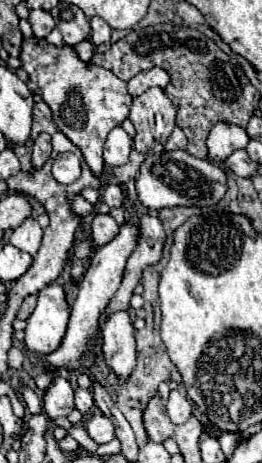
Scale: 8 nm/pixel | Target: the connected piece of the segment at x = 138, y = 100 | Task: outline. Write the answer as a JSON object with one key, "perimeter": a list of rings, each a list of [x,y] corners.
{"perimeter":[[[150,87],[146,93],[132,99],[128,119],[136,127],[134,149],[148,153],[166,143],[176,127],[176,107],[160,87]]]}

